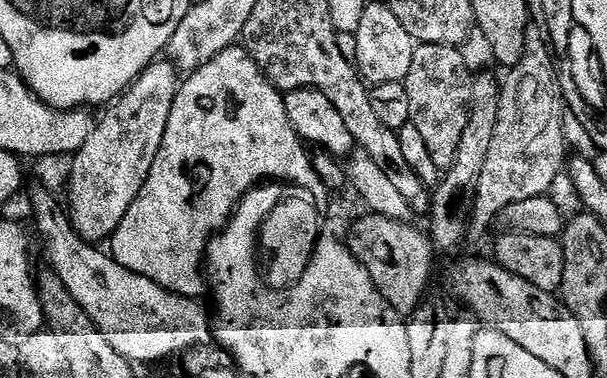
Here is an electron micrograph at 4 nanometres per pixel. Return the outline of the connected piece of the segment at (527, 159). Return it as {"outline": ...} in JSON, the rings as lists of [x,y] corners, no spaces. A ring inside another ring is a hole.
{"outline":[[[530,21],[527,25],[523,61],[508,68],[506,75],[509,76],[504,76],[501,85],[495,138],[487,152],[487,161],[483,161],[483,173],[479,173],[475,198],[471,203],[471,222],[467,227],[470,240],[483,238],[488,233],[489,226],[498,222],[507,205],[515,205],[515,201],[527,201],[531,197],[549,195],[553,183],[566,166],[567,108],[556,66],[558,64],[549,49],[546,32],[542,31],[538,23]]]}

